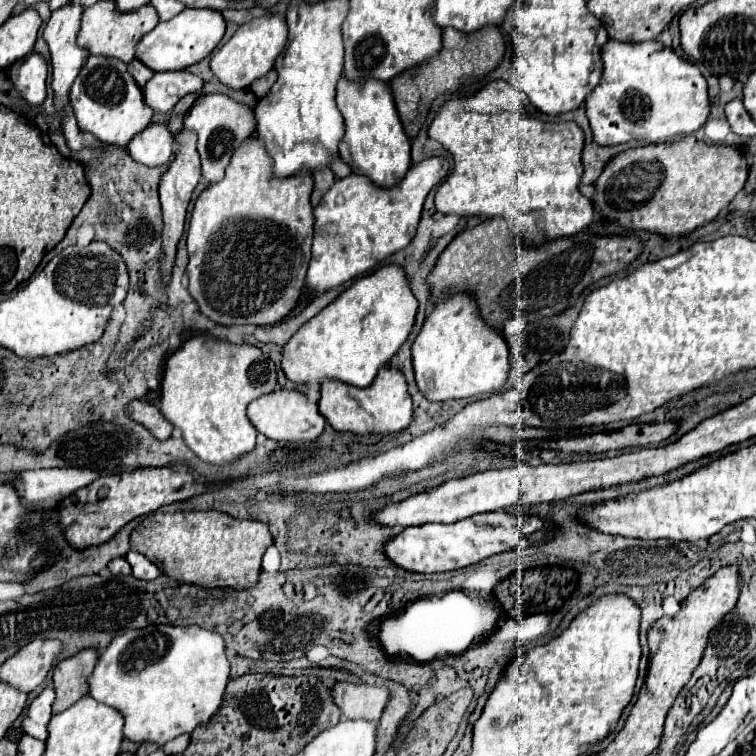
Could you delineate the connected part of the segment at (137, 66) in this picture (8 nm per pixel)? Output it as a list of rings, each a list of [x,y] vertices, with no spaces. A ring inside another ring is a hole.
[[[133,59],[133,61],[129,63],[129,73],[133,75],[133,79],[137,81],[139,87],[145,87],[145,83],[153,77],[153,71],[151,71],[149,67],[145,67],[139,59]]]

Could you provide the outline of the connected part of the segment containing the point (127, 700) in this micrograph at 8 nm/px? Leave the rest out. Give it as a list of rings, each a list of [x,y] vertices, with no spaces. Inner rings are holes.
[[[151,625],[137,631],[125,631],[117,635],[111,645],[101,653],[99,663],[89,681],[89,695],[105,705],[119,709],[125,717],[123,735],[137,743],[157,743],[159,747],[177,735],[191,733],[199,725],[211,721],[223,703],[223,693],[229,683],[231,663],[225,655],[225,639],[217,631],[203,629],[199,625],[169,627]]]

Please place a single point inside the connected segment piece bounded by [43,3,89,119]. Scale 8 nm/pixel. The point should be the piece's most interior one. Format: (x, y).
(66, 58)

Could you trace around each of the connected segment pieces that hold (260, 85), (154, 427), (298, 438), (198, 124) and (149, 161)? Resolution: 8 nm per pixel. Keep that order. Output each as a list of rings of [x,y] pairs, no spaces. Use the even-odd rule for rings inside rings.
[[[271,69],[265,77],[261,77],[261,79],[257,79],[257,81],[251,83],[251,91],[255,93],[257,99],[261,99],[261,97],[265,97],[265,93],[271,89],[271,85],[275,81],[277,81],[277,73],[275,73],[275,69]]]
[[[131,401],[127,407],[125,407],[125,413],[141,423],[143,427],[147,427],[155,439],[159,441],[167,441],[171,437],[171,431],[173,431],[173,425],[163,417],[163,413],[151,405],[151,403],[145,403],[145,401]]]
[[[277,389],[271,395],[255,399],[247,409],[247,417],[255,425],[255,429],[263,433],[267,439],[287,441],[291,445],[315,443],[325,427],[325,419],[319,415],[315,403],[307,401],[307,397],[301,395],[299,391],[285,391],[285,389]]]
[[[205,95],[195,101],[195,105],[185,115],[183,127],[197,133],[197,151],[201,157],[203,179],[207,183],[217,183],[225,175],[225,169],[239,145],[249,139],[255,131],[255,117],[253,111],[227,95]]]
[[[149,125],[145,131],[141,131],[131,139],[127,151],[133,157],[133,161],[147,167],[155,167],[165,165],[169,161],[171,143],[173,135],[165,125]]]

